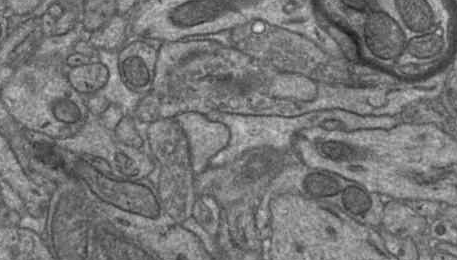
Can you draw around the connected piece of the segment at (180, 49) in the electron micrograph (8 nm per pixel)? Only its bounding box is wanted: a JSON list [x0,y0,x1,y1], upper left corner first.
[150,40,221,95]

